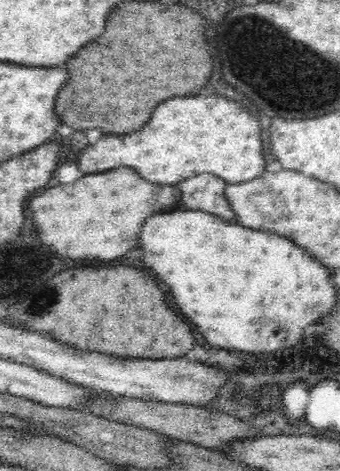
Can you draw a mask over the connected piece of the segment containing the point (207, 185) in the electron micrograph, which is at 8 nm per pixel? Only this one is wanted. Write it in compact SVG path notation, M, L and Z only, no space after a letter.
M204 172L200 176L187 177L175 186L178 187L181 208L209 212L222 220L235 222L234 211L230 210L230 203L223 193L226 185L227 182L219 176Z

